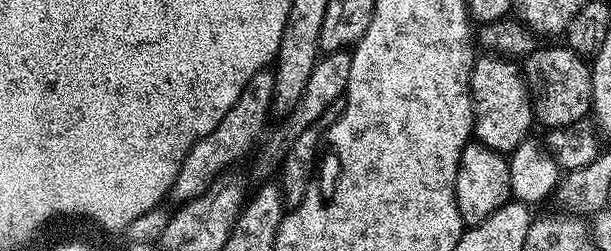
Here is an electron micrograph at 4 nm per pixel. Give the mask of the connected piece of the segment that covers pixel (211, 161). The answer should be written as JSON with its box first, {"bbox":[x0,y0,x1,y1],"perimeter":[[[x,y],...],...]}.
{"bbox":[170,70,273,202],"perimeter":[[[265,70],[254,74],[254,78],[250,78],[250,82],[246,82],[246,87],[242,89],[242,94],[238,94],[238,102],[234,102],[234,106],[230,106],[230,110],[226,110],[226,118],[222,118],[222,122],[218,122],[218,126],[214,126],[214,130],[210,130],[210,134],[206,134],[206,138],[202,138],[186,154],[186,158],[182,161],[182,170],[178,170],[178,178],[174,178],[174,184],[170,193],[171,199],[176,199],[176,202],[198,199],[199,196],[207,192],[211,186],[221,179],[219,176],[235,160],[242,159],[244,155],[245,159],[253,151],[254,145],[265,135],[266,127],[264,128],[264,123],[267,122],[268,116],[270,117],[273,96],[273,73]]]}

